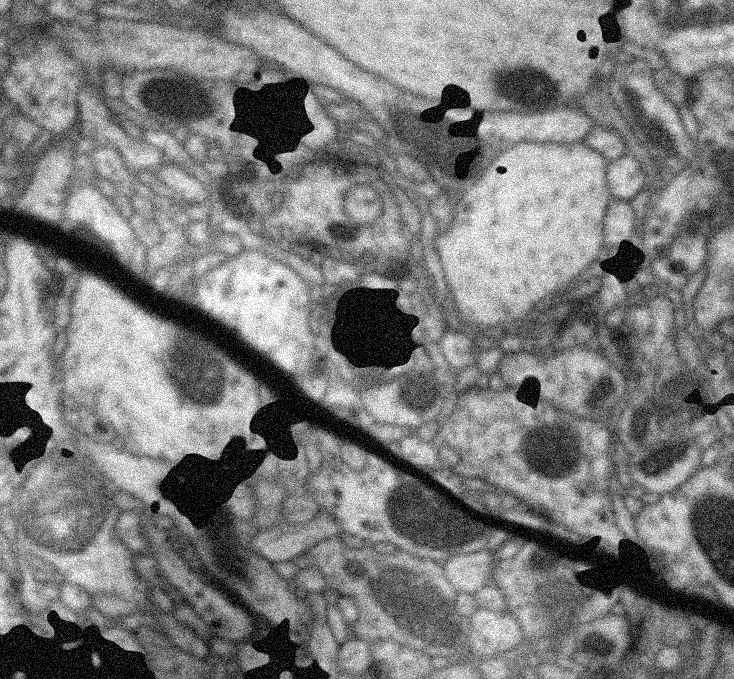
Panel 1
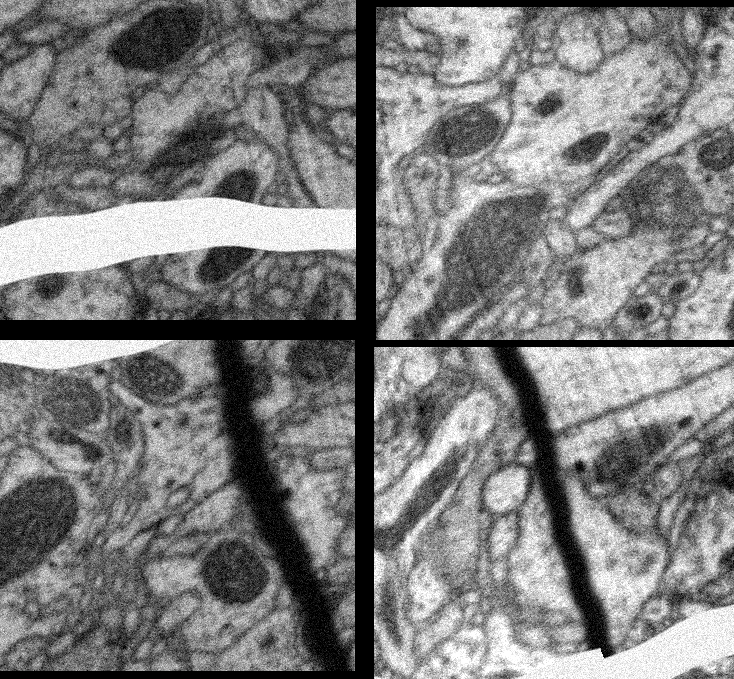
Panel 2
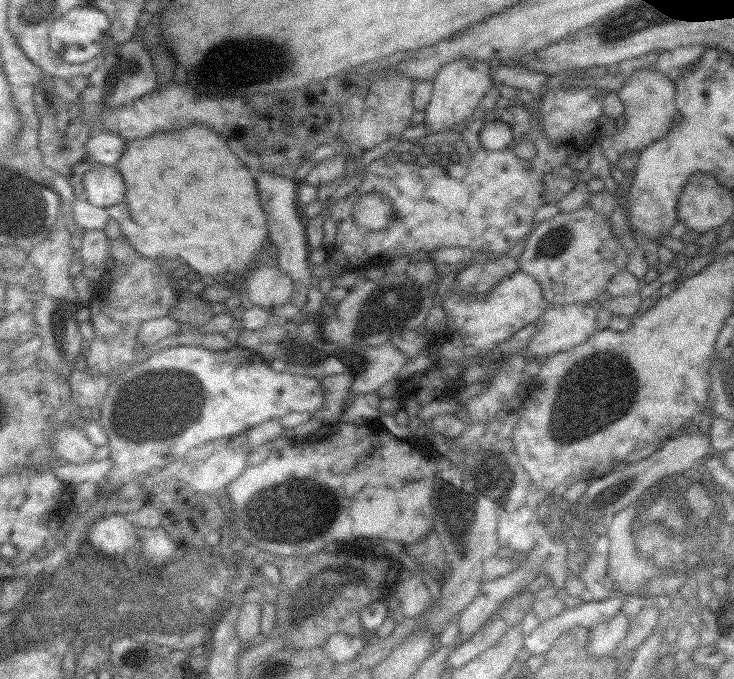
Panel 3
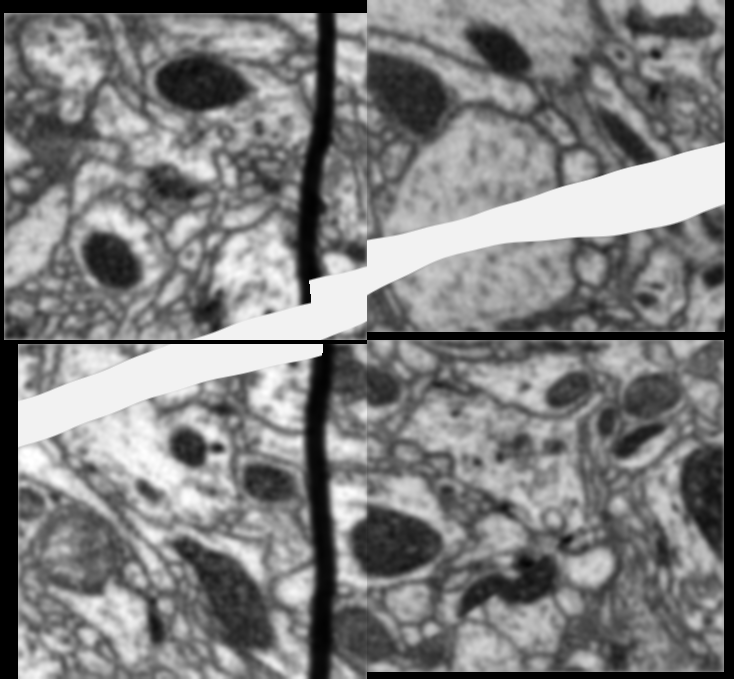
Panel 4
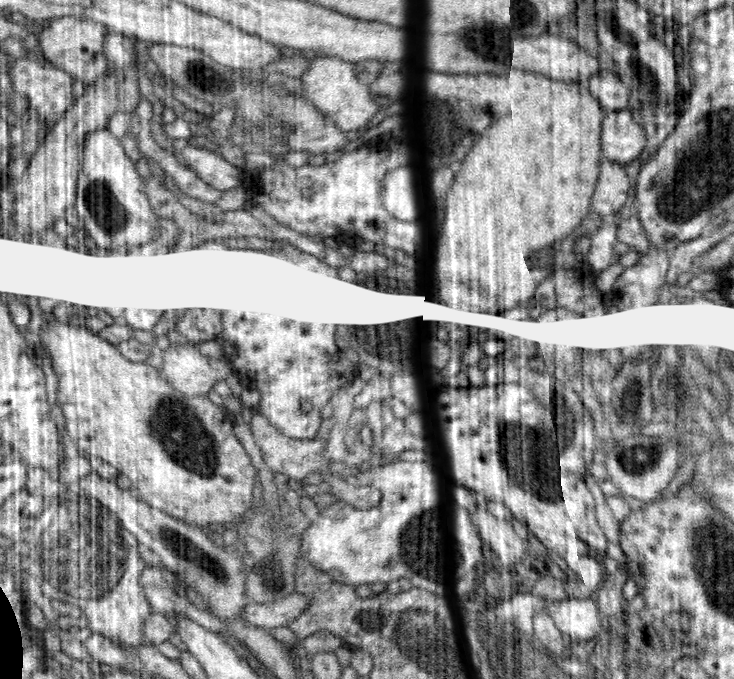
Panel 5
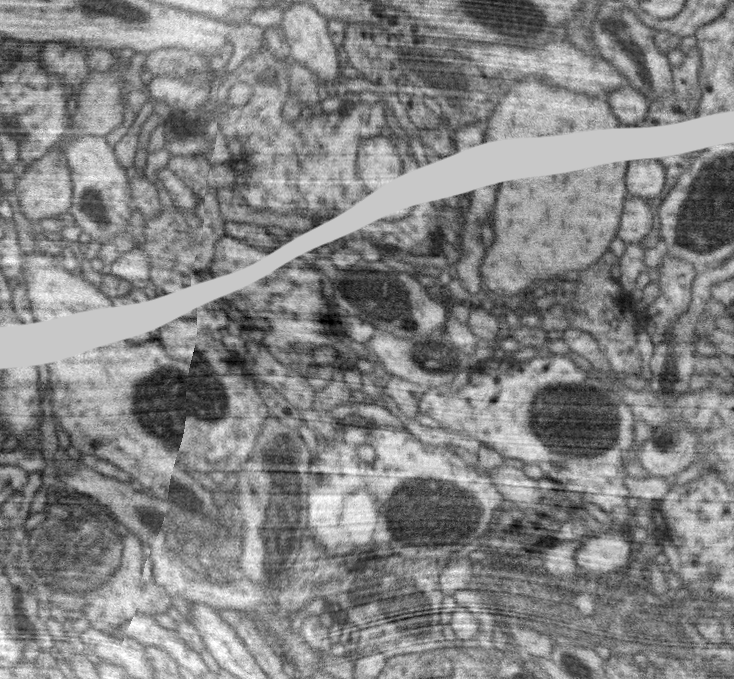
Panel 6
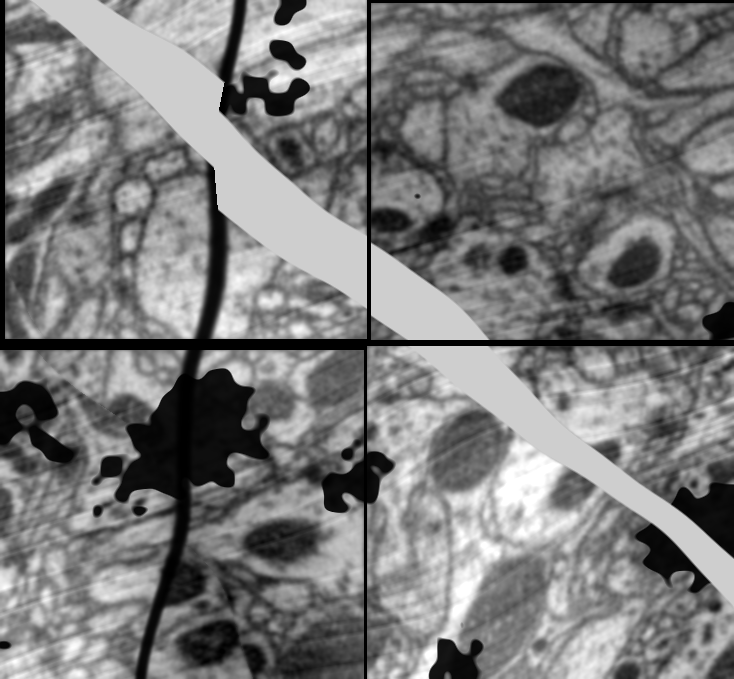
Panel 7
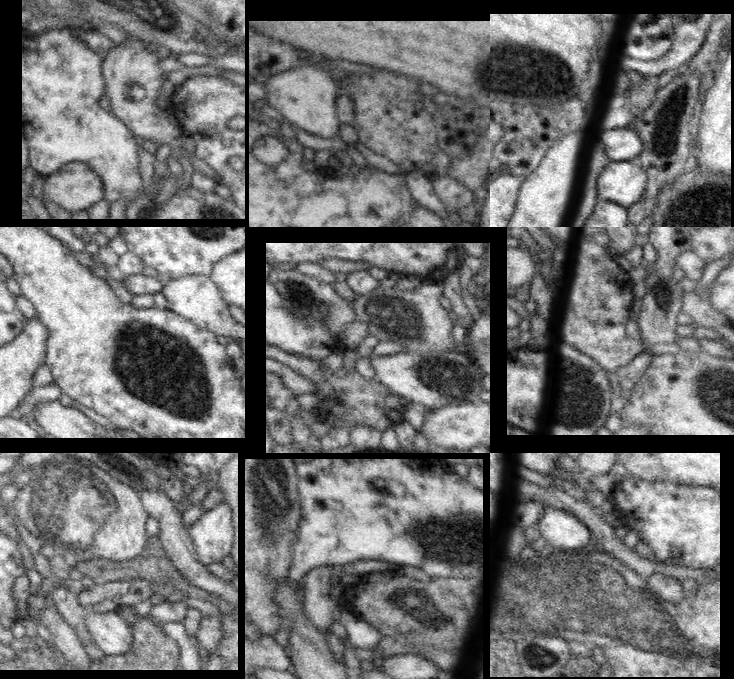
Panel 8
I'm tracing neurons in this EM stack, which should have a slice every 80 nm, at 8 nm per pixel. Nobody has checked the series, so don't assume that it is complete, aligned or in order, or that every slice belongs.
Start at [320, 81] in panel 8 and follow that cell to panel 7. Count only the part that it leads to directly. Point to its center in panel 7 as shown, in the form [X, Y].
[423, 134]

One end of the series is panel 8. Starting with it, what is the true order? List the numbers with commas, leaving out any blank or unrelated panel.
8, 3, 6, 5, 1, 4, 2, 7

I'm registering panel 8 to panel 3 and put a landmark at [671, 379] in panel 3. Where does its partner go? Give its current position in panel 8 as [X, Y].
[85, 356]

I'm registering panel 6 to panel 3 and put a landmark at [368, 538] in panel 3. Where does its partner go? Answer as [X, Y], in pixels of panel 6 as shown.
[360, 549]

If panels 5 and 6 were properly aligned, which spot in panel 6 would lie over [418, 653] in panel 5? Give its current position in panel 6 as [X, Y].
[394, 620]

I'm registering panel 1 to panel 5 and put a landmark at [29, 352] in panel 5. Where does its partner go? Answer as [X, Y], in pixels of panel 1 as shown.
[46, 287]

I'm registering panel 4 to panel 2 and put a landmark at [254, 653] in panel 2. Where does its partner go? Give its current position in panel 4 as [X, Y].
[499, 657]

